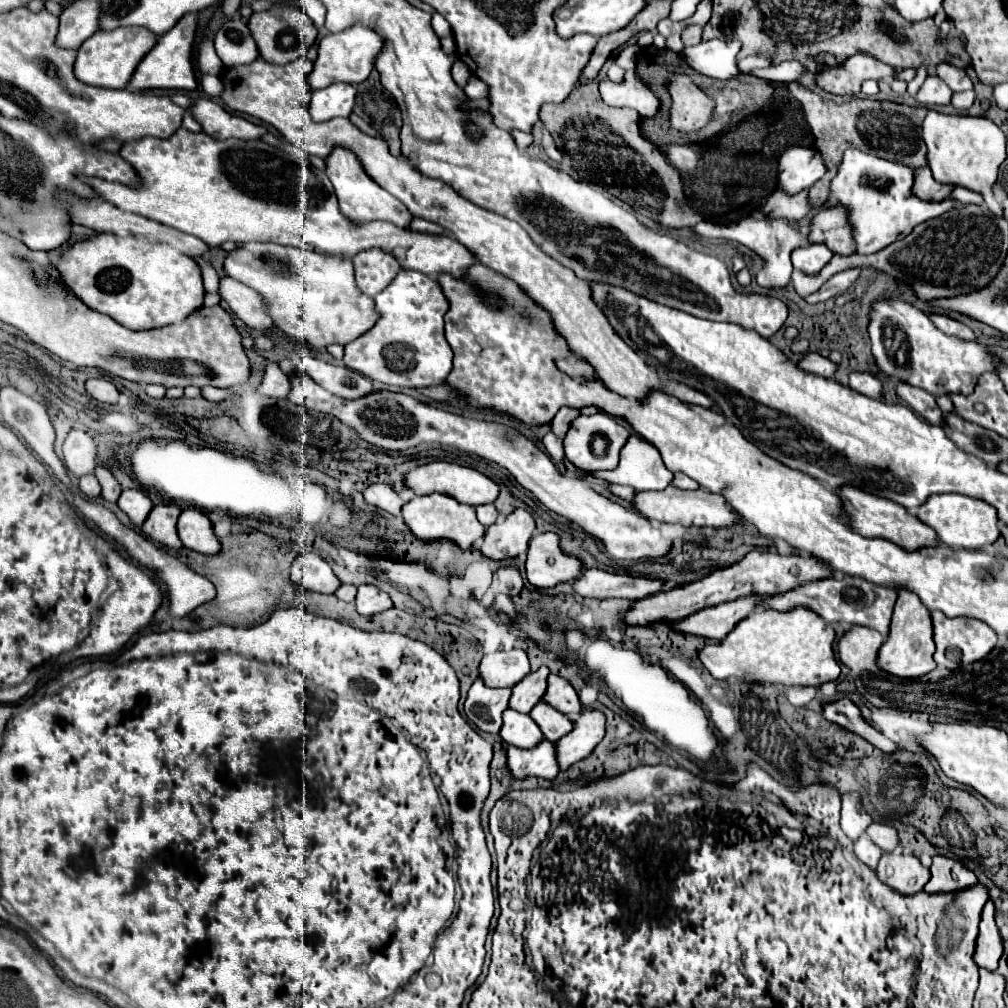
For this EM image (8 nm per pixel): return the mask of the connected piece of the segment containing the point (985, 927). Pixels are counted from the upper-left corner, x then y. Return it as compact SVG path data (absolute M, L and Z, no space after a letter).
M987 902L981 914L981 924L979 924L979 936L977 936L977 946L973 960L979 968L985 970L997 970L997 962L1003 954L1003 944L999 930L995 926L995 910L993 902Z

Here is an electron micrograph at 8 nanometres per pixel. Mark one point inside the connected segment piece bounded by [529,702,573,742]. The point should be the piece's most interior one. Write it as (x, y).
(554, 725)

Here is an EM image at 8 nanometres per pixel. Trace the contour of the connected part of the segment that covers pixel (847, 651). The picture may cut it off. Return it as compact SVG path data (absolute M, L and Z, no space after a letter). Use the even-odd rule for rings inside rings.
M851 626L836 642L838 660L851 668L851 674L857 680L863 672L875 670L875 656L883 640L885 638L877 634L877 630Z

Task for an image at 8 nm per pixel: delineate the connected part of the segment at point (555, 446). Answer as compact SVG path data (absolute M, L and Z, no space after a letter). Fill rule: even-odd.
M548 432L542 439L544 447L553 461L556 463L559 471L565 475L566 471L562 465L562 459L564 457L563 440L557 438L553 432Z

